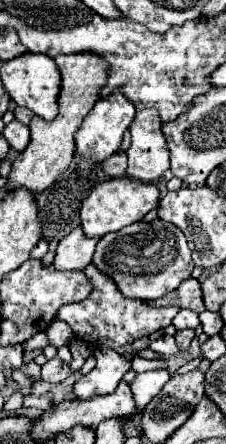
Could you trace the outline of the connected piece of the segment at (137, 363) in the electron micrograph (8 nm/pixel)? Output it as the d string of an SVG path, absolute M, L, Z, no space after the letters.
M136 355L131 361L131 369L140 373L154 369L167 369L167 365L163 360L146 360Z

